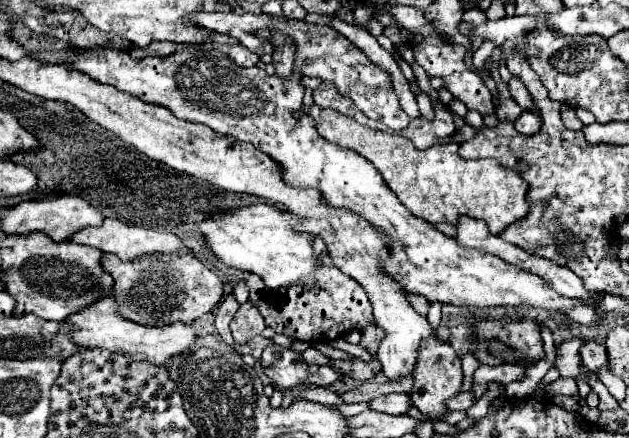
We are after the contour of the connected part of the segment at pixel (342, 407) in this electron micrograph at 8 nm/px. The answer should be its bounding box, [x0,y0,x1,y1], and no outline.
[332,402,369,418]

